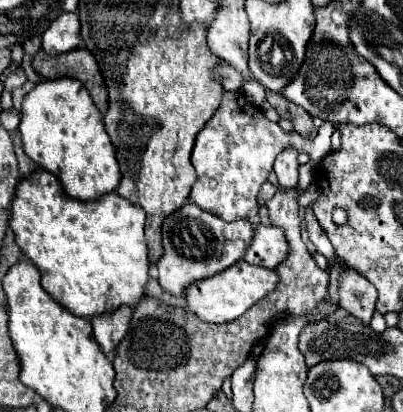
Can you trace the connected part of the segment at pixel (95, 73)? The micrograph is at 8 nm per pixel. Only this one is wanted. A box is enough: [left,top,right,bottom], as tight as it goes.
[33,48,107,112]

